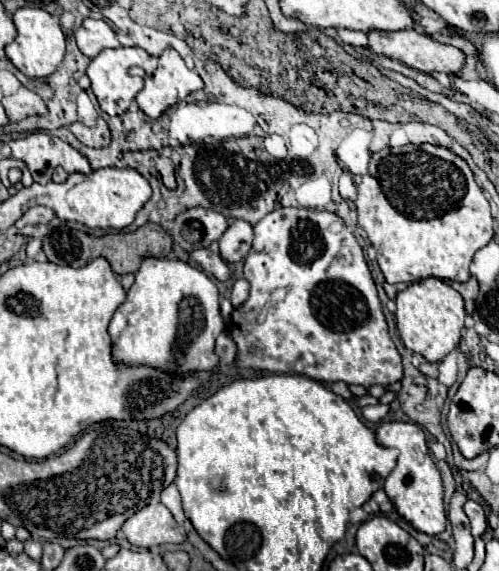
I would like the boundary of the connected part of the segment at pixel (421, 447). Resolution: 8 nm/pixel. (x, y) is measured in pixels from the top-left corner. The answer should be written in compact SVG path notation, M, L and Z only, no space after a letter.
M385 422L377 428L375 438L379 446L385 448L397 448L399 458L395 470L385 480L385 492L397 512L419 532L425 532L429 536L441 534L447 524L445 506L443 506L443 482L441 474L435 466L435 462L429 456L427 440L423 430L413 422Z

